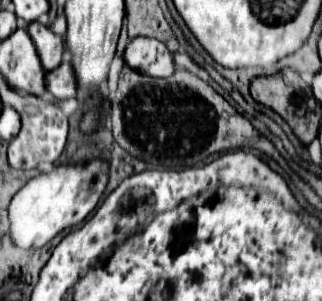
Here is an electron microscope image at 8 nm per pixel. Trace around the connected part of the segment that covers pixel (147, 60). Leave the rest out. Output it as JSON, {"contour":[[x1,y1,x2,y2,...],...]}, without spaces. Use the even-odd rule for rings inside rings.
{"contour":[[131,38,125,48,123,60,125,66,153,78,169,78,173,74,173,58,169,50,155,38]]}

